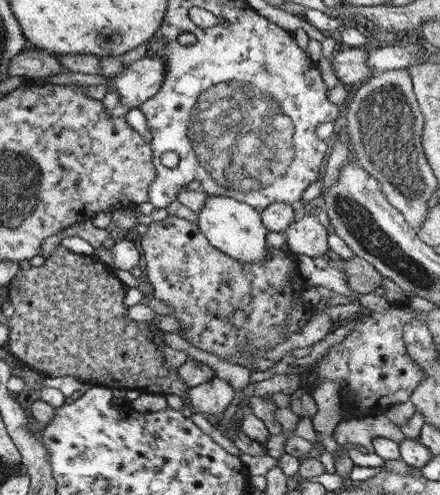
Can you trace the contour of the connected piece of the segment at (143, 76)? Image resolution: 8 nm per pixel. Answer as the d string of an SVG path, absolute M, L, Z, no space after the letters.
M149 55L134 61L126 70L115 77L111 83L116 86L115 91L121 98L121 103L130 108L139 108L150 97L156 95L162 88L163 80L166 80L167 61L165 57L157 57L157 55Z

